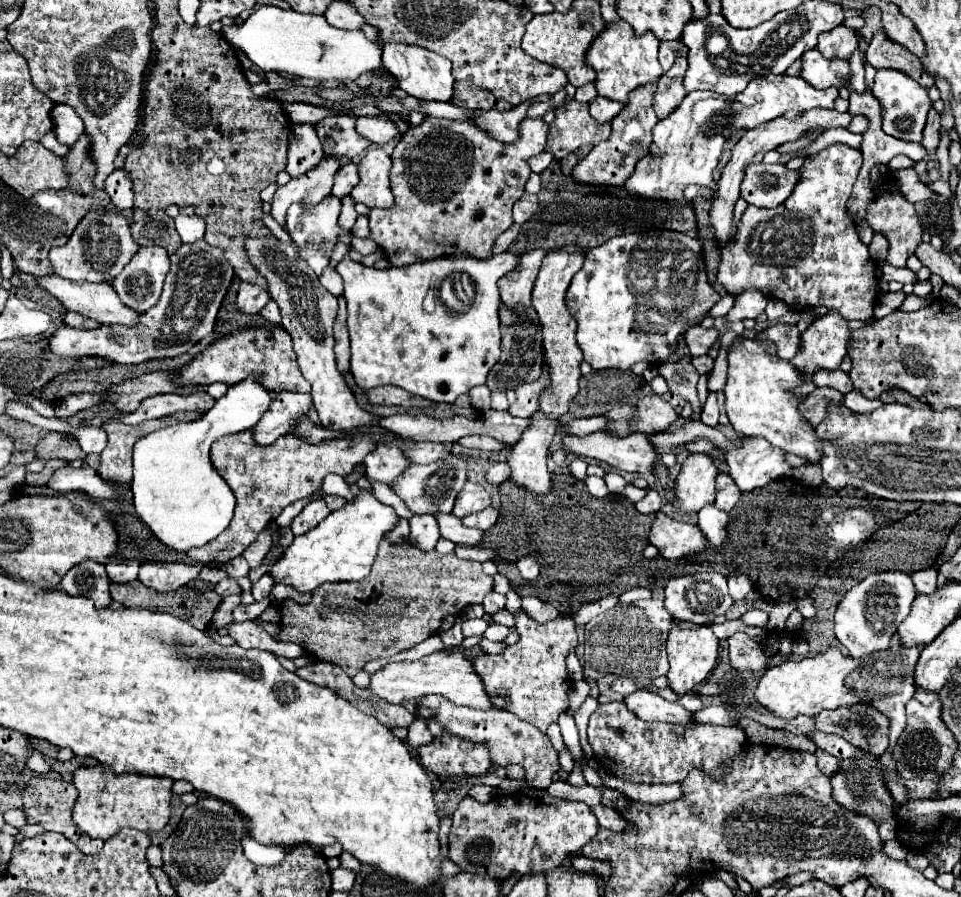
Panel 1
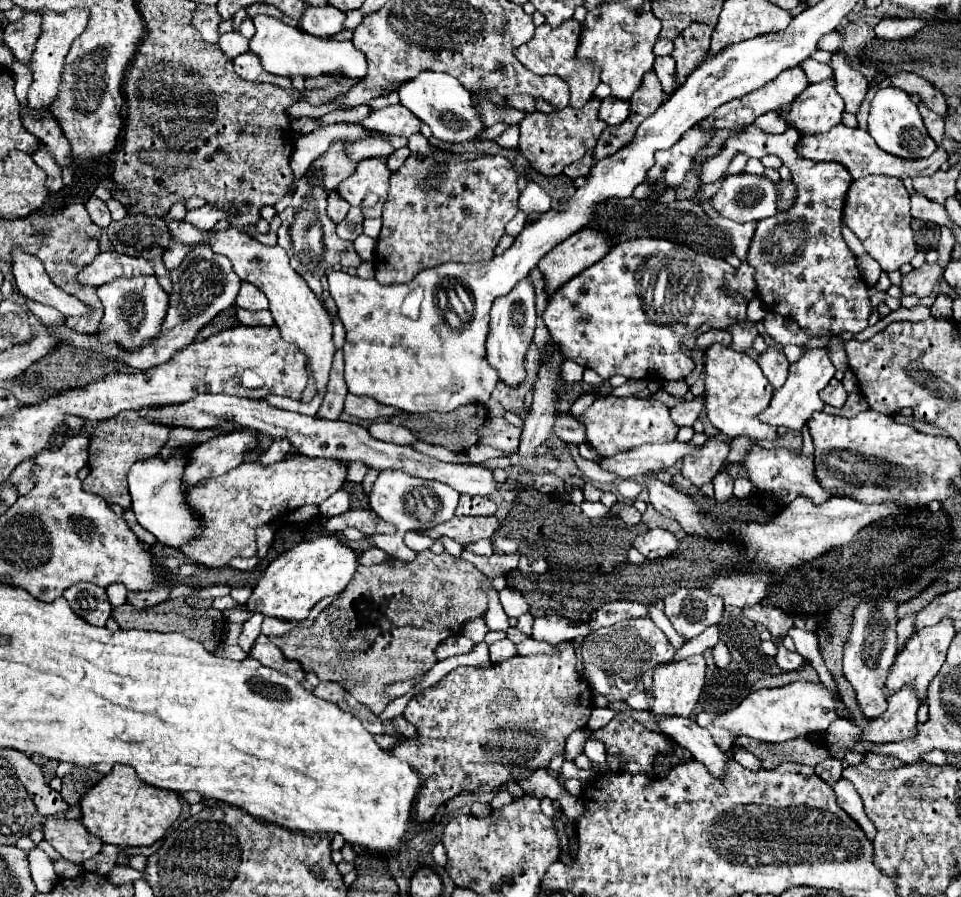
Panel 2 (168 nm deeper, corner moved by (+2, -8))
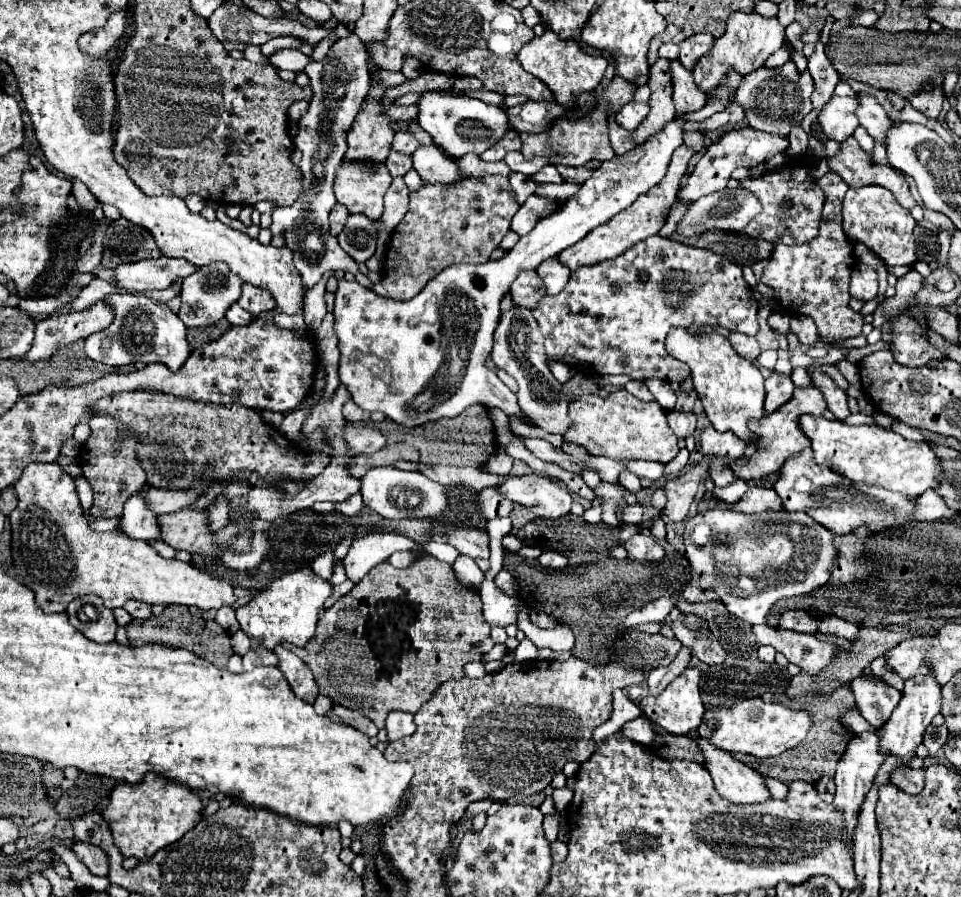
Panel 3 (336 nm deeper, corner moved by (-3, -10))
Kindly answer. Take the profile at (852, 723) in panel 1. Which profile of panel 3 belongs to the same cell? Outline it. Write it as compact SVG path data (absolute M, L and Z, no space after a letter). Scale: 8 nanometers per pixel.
M898 767L896 771L892 771L892 781L898 789L906 791L908 795L918 795L924 789L924 769Z

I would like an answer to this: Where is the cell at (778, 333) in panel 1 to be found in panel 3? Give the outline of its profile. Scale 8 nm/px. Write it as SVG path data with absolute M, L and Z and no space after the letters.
M772 373L772 377L766 379L766 401L764 401L764 415L774 413L778 407L782 407L794 393L792 379L786 375Z

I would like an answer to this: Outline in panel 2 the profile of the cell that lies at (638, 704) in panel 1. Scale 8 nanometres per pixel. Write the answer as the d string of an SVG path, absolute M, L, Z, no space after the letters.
M659 715L657 717L657 725L661 727L661 731L665 735L669 735L681 747L689 749L693 753L693 757L697 761L701 761L711 771L711 775L715 775L719 779L723 777L725 761L729 759L729 755L723 753L715 745L715 741L709 735L709 731L703 729L703 727L699 727L695 723L695 719L691 719L691 717L685 719L685 717L679 717L679 715L677 717L675 715L671 715L671 717Z

